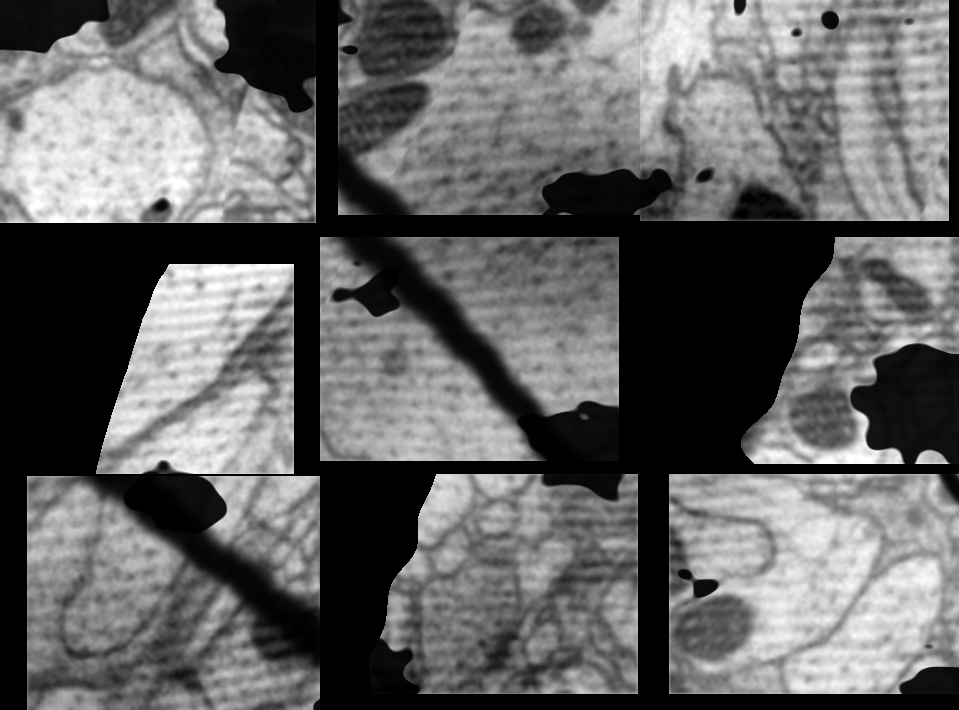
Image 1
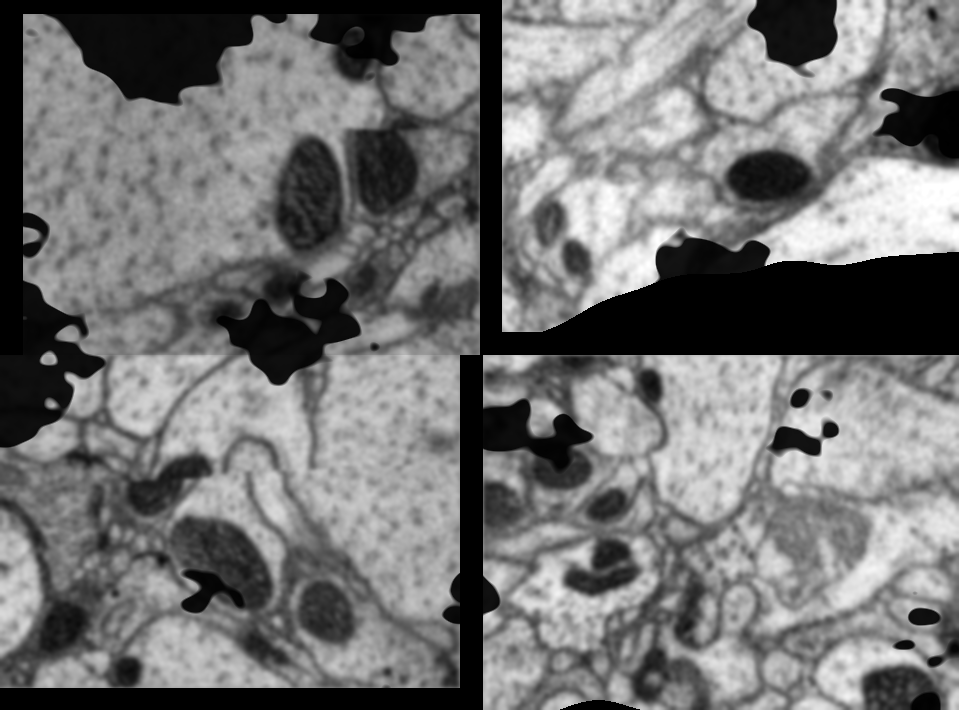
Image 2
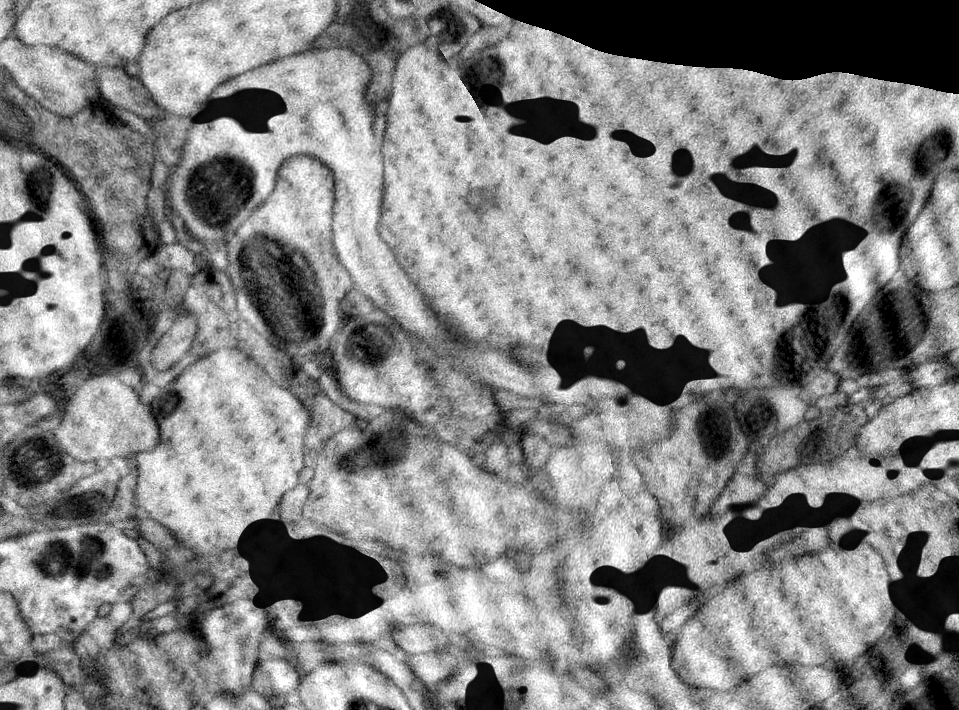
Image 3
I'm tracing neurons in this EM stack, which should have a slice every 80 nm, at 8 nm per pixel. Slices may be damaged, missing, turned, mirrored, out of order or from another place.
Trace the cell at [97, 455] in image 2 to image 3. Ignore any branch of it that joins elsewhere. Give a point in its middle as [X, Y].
[120, 90]

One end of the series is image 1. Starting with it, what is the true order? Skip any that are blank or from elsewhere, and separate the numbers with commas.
1, 3, 2

